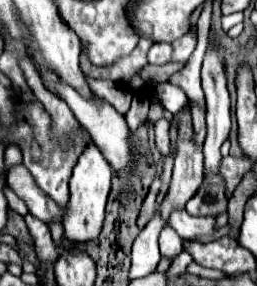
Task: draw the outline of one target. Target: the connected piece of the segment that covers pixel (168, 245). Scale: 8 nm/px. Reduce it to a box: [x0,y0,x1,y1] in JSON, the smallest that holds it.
[159,227,183,261]

